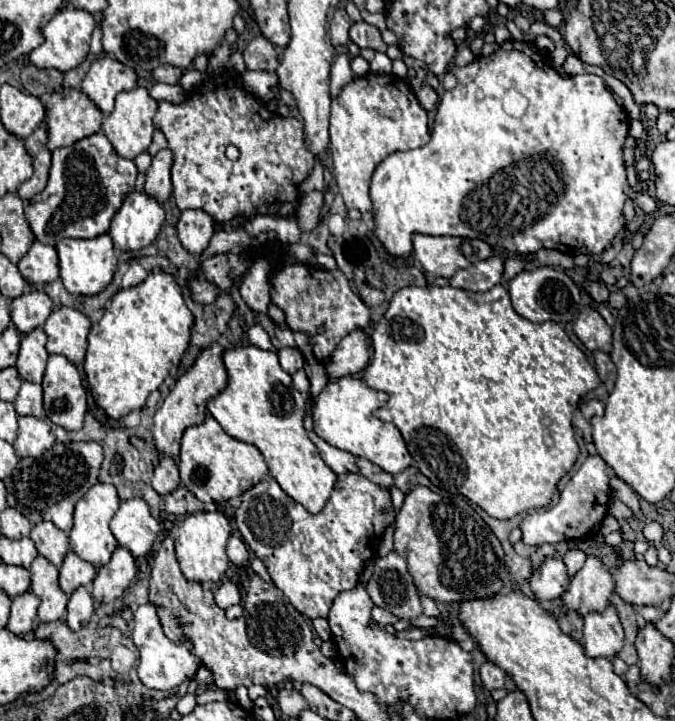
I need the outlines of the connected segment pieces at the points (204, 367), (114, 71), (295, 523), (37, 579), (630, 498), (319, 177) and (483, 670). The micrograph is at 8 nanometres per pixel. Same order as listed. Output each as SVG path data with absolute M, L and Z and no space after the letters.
M218 341L212 343L210 347L202 349L200 355L196 357L194 365L176 381L176 387L168 393L168 397L162 403L162 407L156 411L152 433L154 433L154 441L158 445L158 453L170 453L174 459L178 459L180 441L182 441L184 431L188 427L204 421L204 417L206 417L206 403L212 397L216 397L228 383L228 373L226 373L224 361L222 361L224 351L226 351L226 347L220 345Z
M110 57L96 59L82 81L82 91L98 105L102 113L110 113L114 109L114 97L120 91L130 91L134 87L136 87L134 69Z
M362 475L338 477L338 485L332 497L328 499L326 507L316 515L306 513L302 505L292 501L272 477L266 477L258 485L248 489L242 495L242 503L236 511L236 525L242 533L242 539L262 559L274 585L282 591L282 595L308 619L326 619L334 597L358 585L358 573L362 573L366 561L376 555L382 533L392 521L394 511L390 503L390 493Z
M38 555L30 565L32 591L40 597L38 617L40 621L56 621L66 615L68 595L60 589L58 583L58 567L52 565L46 557Z
M610 473L610 487L612 487L612 493L616 499L620 499L624 505L628 505L634 513L640 513L638 495L624 481L618 481L618 477L614 477L614 473Z
M316 161L312 175L300 185L300 193L306 195L310 191L322 191L322 189L324 189L324 167L320 165L320 161Z
M486 661L482 667L480 667L480 677L482 677L482 683L486 689L502 689L504 683L506 683L506 671L502 671L498 665Z

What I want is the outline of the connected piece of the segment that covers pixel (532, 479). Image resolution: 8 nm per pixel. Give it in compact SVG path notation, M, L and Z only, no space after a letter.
M502 284L494 285L490 291L478 293L472 297L466 291L454 289L450 285L448 287L426 285L426 287L406 287L406 289L396 291L394 297L390 299L388 311L384 313L380 323L374 327L374 333L370 335L370 339L372 339L372 357L370 357L368 367L364 369L364 381L368 383L368 387L376 391L384 391L390 397L390 401L382 409L378 409L374 415L382 421L394 423L400 429L406 441L406 447L422 475L426 475L438 489L464 495L466 499L470 499L472 503L482 507L490 517L496 517L496 519L512 519L522 511L540 509L552 501L558 481L570 471L570 463L574 467L576 457L580 453L578 443L574 441L572 405L584 393L596 389L600 383L598 373L594 371L586 355L570 341L570 337L554 321L532 323L520 317L512 309L509 293Z

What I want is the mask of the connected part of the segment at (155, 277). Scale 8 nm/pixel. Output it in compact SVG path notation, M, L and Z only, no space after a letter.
M152 271L140 285L120 289L112 297L110 307L106 309L102 319L96 325L92 325L88 335L84 373L98 407L102 407L106 415L112 419L120 419L134 409L142 409L146 405L148 395L164 383L172 365L178 365L184 351L188 349L192 325L194 325L194 315L186 307L182 289L170 273Z

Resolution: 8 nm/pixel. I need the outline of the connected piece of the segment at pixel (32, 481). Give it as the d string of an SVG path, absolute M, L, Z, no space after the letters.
M56 441L50 451L40 457L24 457L18 461L16 471L8 479L8 505L14 509L22 509L32 523L42 519L52 521L58 529L72 529L72 513L76 501L98 483L98 471L102 465L102 447L98 443L62 443Z

